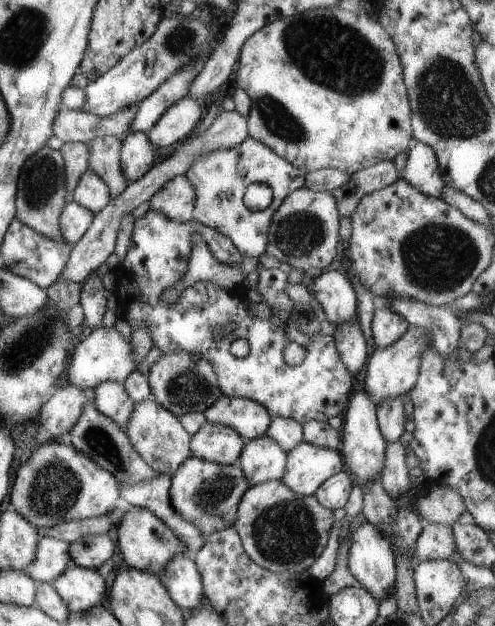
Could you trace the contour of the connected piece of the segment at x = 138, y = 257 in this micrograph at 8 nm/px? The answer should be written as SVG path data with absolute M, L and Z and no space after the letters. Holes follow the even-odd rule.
M150 209L144 216L136 219L130 250L128 250L125 262L117 269L119 278L117 288L113 293L118 298L118 317L126 320L132 330L140 325L146 325L151 330L153 345L158 347L162 353L185 351L202 356L212 364L222 395L238 397L239 399L250 398L264 406L272 419L277 417L290 418L303 426L309 421L327 422L331 417L343 416L348 398L354 390L355 379L344 367L332 335L327 336L319 333L310 337L312 343L304 348L307 352L303 362L298 365L288 365L285 362L283 351L286 342L289 342L289 340L283 323L274 326L269 320L257 320L250 316L248 308L252 303L244 295L244 290L242 290L242 294L237 288L226 291L218 288L212 281L202 280L184 290L184 299L177 303L175 309L171 309L161 300L162 294L169 287L177 284L189 270L193 248L191 237L195 233L199 233L207 246L210 246L210 253L214 259L243 258L231 239L215 229L209 228L196 220L182 223L169 220L164 214ZM229 324L234 324L235 329L227 335L217 337L211 333L211 329L216 326L224 327ZM237 339L246 339L250 344L250 353L245 358L236 358L230 353L229 349Z

